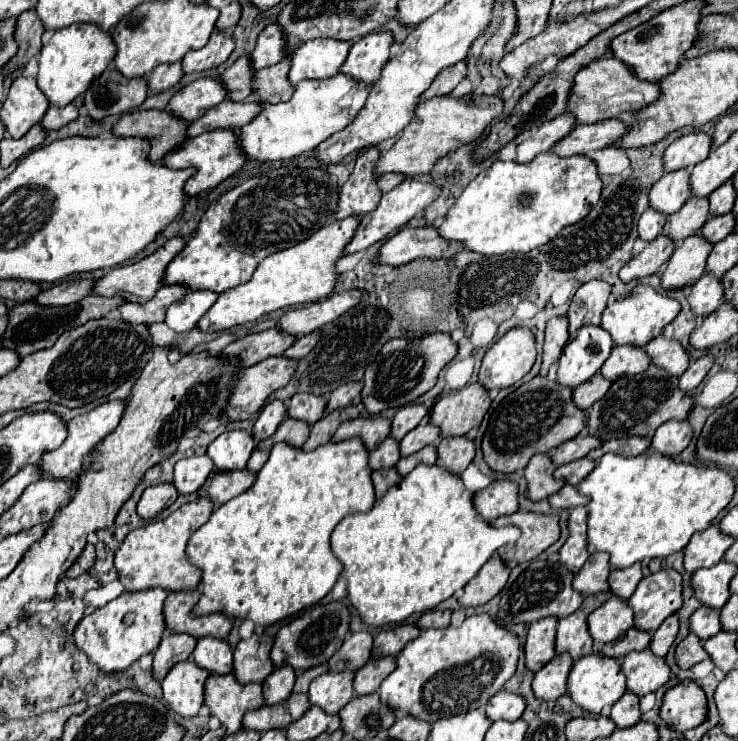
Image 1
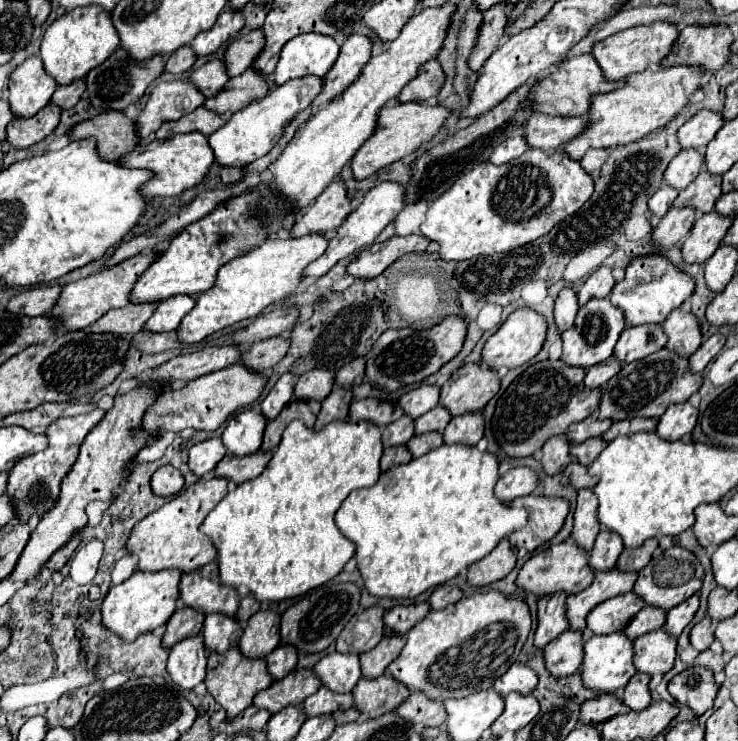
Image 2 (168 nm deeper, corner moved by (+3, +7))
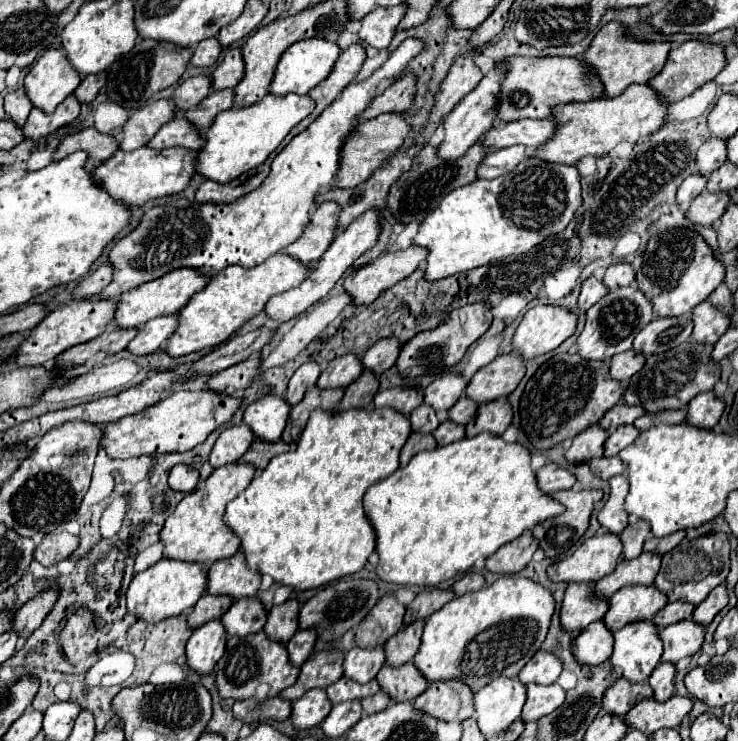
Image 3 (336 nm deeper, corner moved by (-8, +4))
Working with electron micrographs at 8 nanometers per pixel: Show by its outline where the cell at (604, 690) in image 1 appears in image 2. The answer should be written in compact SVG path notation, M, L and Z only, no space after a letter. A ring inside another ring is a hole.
M613 632L605 636L593 634L585 640L585 656L581 664L583 686L595 694L615 694L627 686L629 678L635 674L633 666L633 642L623 636L623 632Z

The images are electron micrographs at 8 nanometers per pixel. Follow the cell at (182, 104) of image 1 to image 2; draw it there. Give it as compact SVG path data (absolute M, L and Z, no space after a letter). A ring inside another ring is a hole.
M189 80L161 82L153 88L147 106L137 116L137 132L141 140L155 134L161 124L169 120L179 120L181 116L193 112L205 104L203 92Z

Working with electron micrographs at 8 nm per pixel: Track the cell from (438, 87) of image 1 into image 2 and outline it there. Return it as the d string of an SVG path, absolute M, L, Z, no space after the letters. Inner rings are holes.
M429 60L425 68L421 68L417 80L411 80L403 90L399 102L411 102L411 100L433 100L437 98L441 86L445 82L445 72L439 64L439 60Z

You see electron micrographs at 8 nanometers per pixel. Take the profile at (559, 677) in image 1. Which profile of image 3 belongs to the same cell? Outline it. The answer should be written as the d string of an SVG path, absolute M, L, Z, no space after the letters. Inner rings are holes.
M596 621L584 631L580 631L580 635L574 639L572 651L576 661L580 663L600 665L610 659L612 647L614 647L612 631L602 621Z

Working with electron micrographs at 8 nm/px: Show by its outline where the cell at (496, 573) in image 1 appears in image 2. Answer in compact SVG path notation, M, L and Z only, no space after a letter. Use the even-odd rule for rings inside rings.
M507 538L497 544L497 548L485 556L485 560L477 560L477 564L469 566L467 582L471 586L489 586L497 580L503 580L515 566L515 550L509 546Z

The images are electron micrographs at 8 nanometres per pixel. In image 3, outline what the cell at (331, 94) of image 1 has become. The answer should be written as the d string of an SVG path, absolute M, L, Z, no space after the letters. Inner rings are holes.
M266 95L260 103L242 109L228 109L216 115L212 127L202 133L204 145L198 149L196 155L196 173L216 181L216 183L230 183L232 179L240 177L242 173L258 167L266 161L266 157L284 141L284 137L296 127L304 117L314 111L314 101L304 95L286 95L276 99L274 95Z

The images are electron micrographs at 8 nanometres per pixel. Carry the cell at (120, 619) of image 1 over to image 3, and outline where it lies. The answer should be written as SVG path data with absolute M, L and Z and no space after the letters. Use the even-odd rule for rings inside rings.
M160 559L152 567L148 567L142 573L136 573L126 599L128 599L128 611L134 615L144 617L144 621L160 621L166 617L174 617L184 613L186 609L194 607L196 601L204 595L206 587L206 569L200 563L186 563L176 559Z

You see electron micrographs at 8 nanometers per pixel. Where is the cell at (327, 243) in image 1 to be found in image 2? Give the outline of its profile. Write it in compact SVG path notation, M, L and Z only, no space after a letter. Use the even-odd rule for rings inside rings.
M307 234L287 240L265 240L247 254L227 262L215 280L215 286L197 298L197 306L185 316L179 328L181 342L199 342L209 334L233 326L239 320L261 314L267 306L287 298L297 290L303 270L325 252L329 238L325 234Z

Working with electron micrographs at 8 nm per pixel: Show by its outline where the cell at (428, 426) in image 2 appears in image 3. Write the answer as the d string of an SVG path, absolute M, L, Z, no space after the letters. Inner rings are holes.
M462 395L458 399L458 403L448 411L448 419L460 423L460 425L466 425L474 415L476 415L476 409L478 409L478 403L466 395Z

